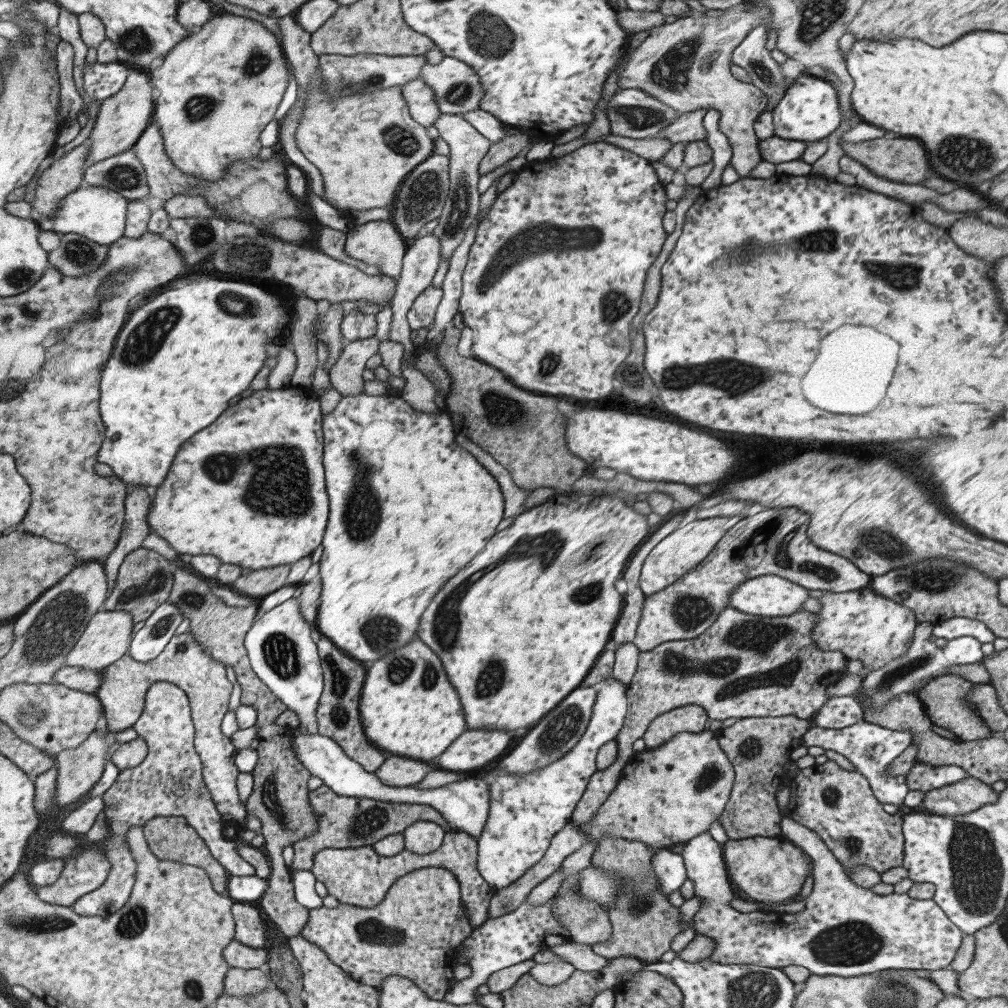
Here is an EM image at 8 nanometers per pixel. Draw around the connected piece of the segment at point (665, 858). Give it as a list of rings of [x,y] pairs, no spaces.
[[[668,848],[660,849],[660,852],[652,858],[652,871],[656,873],[660,889],[668,895],[678,891],[688,880],[684,859]]]

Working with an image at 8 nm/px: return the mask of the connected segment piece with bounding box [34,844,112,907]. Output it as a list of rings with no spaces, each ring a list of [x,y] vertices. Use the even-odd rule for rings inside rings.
[[[93,844],[93,846],[86,848],[85,846],[80,854],[74,853],[70,859],[64,861],[64,869],[60,873],[58,881],[50,886],[42,886],[34,888],[34,892],[40,897],[40,900],[47,902],[48,904],[72,907],[81,896],[87,895],[94,890],[103,886],[103,883],[107,880],[108,874],[112,870],[110,861],[106,859],[104,851],[99,844]]]

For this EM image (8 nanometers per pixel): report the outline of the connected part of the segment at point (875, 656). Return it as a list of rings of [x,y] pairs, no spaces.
[[[872,589],[833,593],[826,591],[818,599],[821,607],[813,628],[812,641],[820,650],[839,650],[849,660],[860,660],[871,672],[900,658],[913,643],[917,620],[907,606],[875,594]]]

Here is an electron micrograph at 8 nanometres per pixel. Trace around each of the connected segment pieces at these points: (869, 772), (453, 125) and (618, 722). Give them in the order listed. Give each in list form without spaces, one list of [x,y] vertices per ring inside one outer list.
[[[862,720],[860,723],[852,724],[841,729],[810,727],[804,734],[801,744],[809,746],[820,746],[826,751],[834,751],[844,757],[844,762],[852,764],[855,770],[863,774],[870,783],[874,796],[878,802],[884,804],[895,804],[900,806],[910,792],[906,784],[906,777],[902,774],[889,774],[889,764],[899,757],[905,748],[913,742],[912,731],[892,730],[879,724]]]
[[[441,114],[434,126],[439,130],[440,138],[450,147],[448,154],[450,188],[442,214],[438,217],[438,226],[431,234],[437,236],[440,241],[441,259],[447,258],[449,261],[451,254],[465,237],[466,229],[475,221],[479,213],[481,199],[481,194],[478,192],[481,177],[479,164],[489,151],[491,142],[461,115]]]
[[[608,677],[600,684],[587,729],[570,752],[567,752],[560,760],[522,776],[502,771],[502,774],[495,776],[494,783],[489,783],[486,778],[486,782],[489,784],[491,807],[487,823],[477,842],[478,863],[476,864],[480,876],[486,880],[486,883],[496,890],[506,888],[518,881],[544,857],[547,848],[550,847],[552,837],[570,822],[572,813],[576,810],[576,805],[584,794],[590,777],[597,771],[599,748],[607,742],[615,740],[624,724],[625,716],[628,714],[628,707],[627,685],[617,681],[614,677]]]

